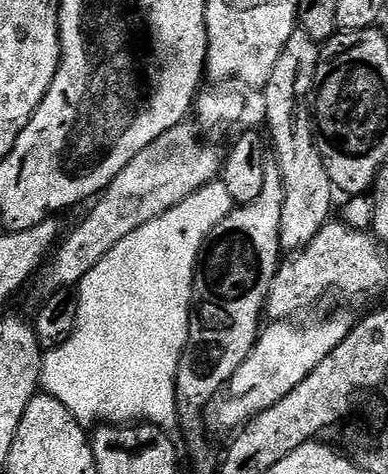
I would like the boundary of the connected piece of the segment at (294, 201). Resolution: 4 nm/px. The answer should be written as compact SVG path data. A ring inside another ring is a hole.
M300 26L297 27L291 34L291 38L287 38L287 46L283 46L283 54L279 54L279 62L275 62L275 70L271 70L271 78L267 78L265 87L263 89L263 95L265 95L265 120L269 123L268 137L271 139L271 150L275 155L275 162L279 166L279 174L283 174L283 218L279 218L279 242L281 243L282 253L292 254L294 252L301 252L311 242L311 238L315 238L315 234L319 234L319 230L323 230L325 224L330 223L332 214L335 212L335 204L333 208L333 196L335 197L335 189L331 178L327 174L327 166L323 166L323 158L319 154L317 149L317 143L313 137L313 123L309 117L309 98L313 94L313 83L315 82L315 74L317 73L317 67L321 61L321 54L323 48L320 43L314 41L310 34L307 34Z

